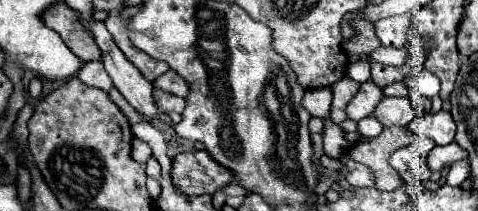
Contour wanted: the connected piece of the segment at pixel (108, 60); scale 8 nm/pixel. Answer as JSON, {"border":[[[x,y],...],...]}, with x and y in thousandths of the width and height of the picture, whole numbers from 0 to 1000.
{"border":[[[188,100],[188,156],[197,166],[205,223],[213,232],[213,299],[222,318],[222,346],[230,355],[238,412],[259,450],[259,469],[289,526],[297,536],[310,573],[322,573],[339,545],[322,507],[322,450],[318,450],[318,393],[297,365],[285,318],[259,270],[259,251],[238,213],[234,166],[218,128],[218,109],[197,109]]]}

